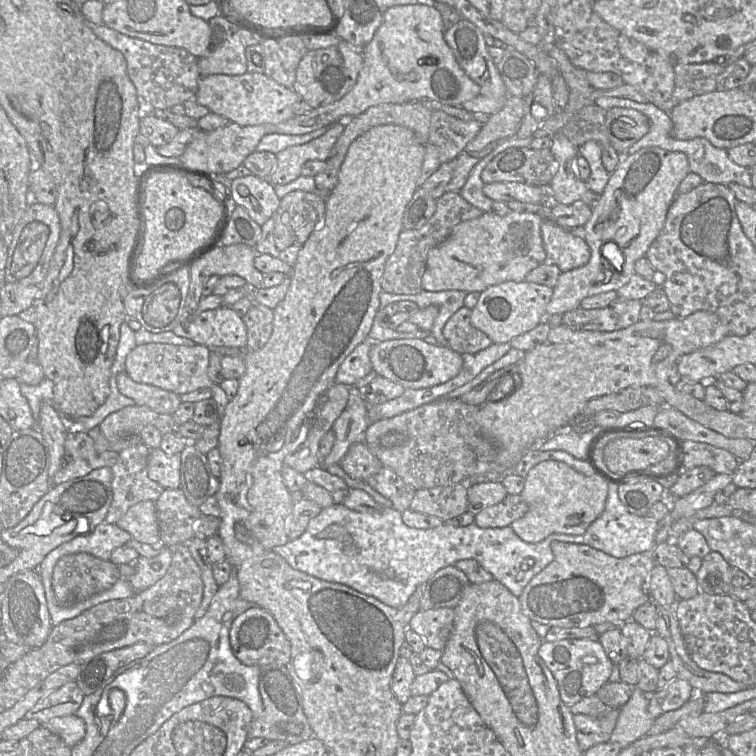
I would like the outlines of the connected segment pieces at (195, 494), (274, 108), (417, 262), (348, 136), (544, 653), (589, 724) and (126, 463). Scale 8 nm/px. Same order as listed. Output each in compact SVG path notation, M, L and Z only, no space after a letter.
M192 443L181 453L181 490L187 499L198 507L215 496L220 487L205 454Z
M248 71L242 75L201 76L196 92L196 101L199 104L241 126L286 122L295 116L293 105L301 100L292 88L279 84L264 73Z
M446 191L438 200L433 216L419 229L402 229L394 252L388 257L381 279L382 290L391 294L418 294L426 270L429 251L444 242L460 223L480 217L484 212L468 203L460 192Z
M411 102L402 104L382 103L370 107L365 112L356 117L346 119L344 131L336 141L331 150L329 158L326 160L326 169L323 172L320 172L314 176L316 187L318 189L327 189L331 191L336 186L338 182L340 168L346 157L349 146L355 139L357 139L359 136L363 135L373 127L386 124L404 126L414 132L417 140L421 144L426 145L428 143L429 131L431 126L431 116L432 111L426 108L422 104L422 102Z
M568 638L553 642L543 641L538 654L556 679L561 700L569 707L596 694L608 682L614 665L597 639Z
M615 709L607 715L596 718L583 714L573 715L576 728L576 738L583 752L589 748L610 740L616 726L620 709Z
M143 443L126 448L118 453L119 457L112 469L113 502L106 521L117 524L120 519L136 504L143 501L155 502L165 491L148 476L148 456L151 450Z

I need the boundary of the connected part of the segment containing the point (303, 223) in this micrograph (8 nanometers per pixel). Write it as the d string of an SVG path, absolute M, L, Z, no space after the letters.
M294 190L280 199L276 210L277 220L274 226L274 242L279 251L297 244L303 246L311 233L320 226L326 212L326 200L314 192Z

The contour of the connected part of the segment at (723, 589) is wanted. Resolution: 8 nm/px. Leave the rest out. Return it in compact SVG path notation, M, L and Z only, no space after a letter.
M708 553L702 559L702 565L695 575L699 593L727 595L732 587L731 568L720 553Z

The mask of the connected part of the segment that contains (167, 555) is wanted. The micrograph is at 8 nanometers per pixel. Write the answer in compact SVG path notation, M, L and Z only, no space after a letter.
M161 544L161 551L156 557L140 556L136 562L136 572L127 580L136 593L144 591L162 579L170 569L173 552Z

